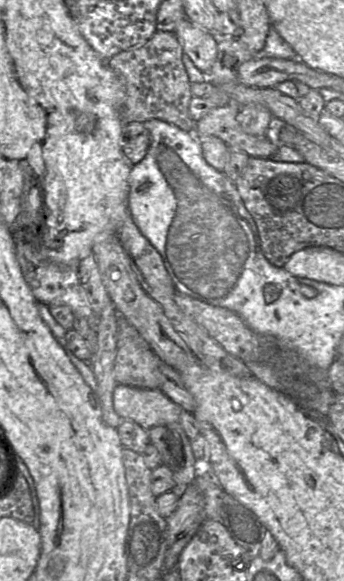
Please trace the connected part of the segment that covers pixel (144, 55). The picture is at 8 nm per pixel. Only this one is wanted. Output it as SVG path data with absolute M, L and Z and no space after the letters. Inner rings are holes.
M157 30L145 43L106 60L107 65L123 77L126 84L125 98L120 107L120 116L125 123L156 118L186 132L193 132L195 123L189 114L192 96L182 55L183 48L175 33Z

